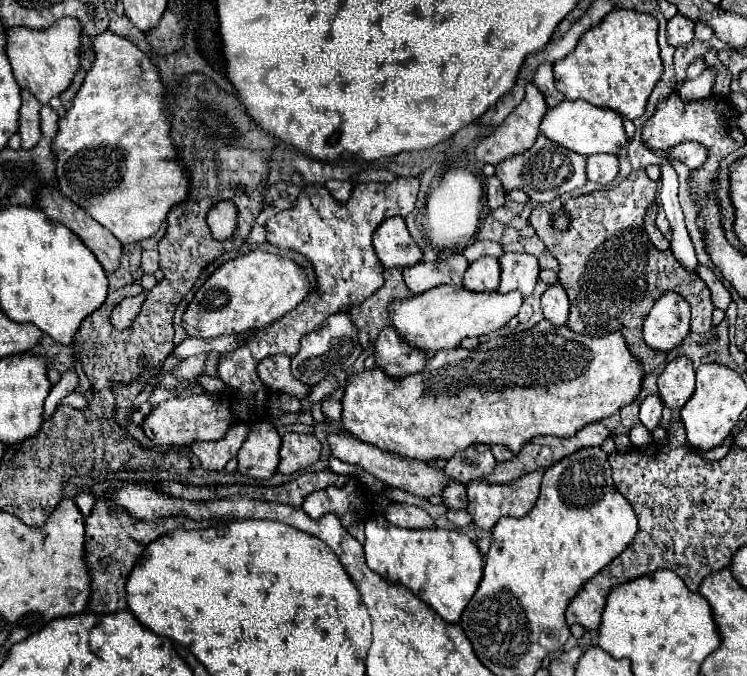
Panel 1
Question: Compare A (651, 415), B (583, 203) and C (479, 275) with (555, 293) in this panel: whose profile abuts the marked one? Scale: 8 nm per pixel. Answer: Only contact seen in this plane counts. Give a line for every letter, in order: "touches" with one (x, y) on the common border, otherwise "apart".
A: apart
B: touches (567, 298)
C: apart

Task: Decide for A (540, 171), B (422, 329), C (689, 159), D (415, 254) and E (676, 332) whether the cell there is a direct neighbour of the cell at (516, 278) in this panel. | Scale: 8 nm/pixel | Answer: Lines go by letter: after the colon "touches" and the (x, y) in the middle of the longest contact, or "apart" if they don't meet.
A: apart
B: touches (511, 291)
C: apart
D: apart
E: apart

